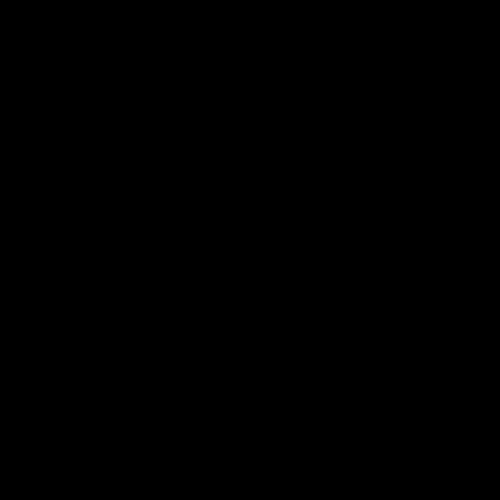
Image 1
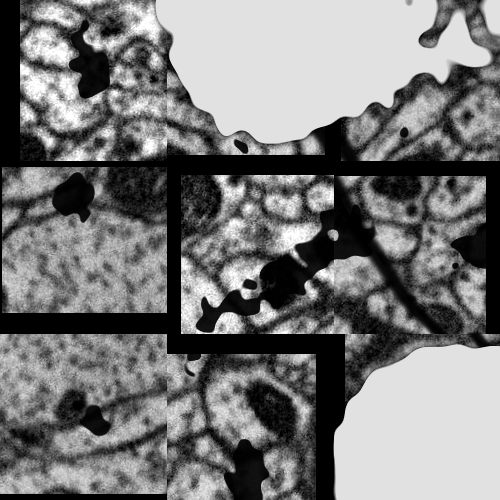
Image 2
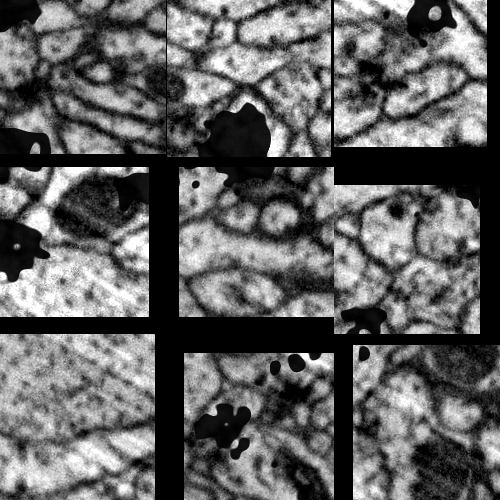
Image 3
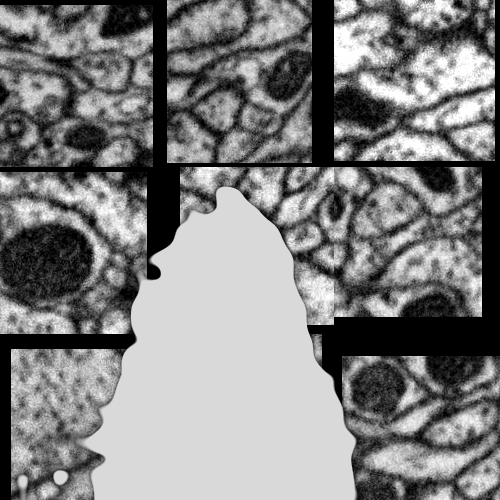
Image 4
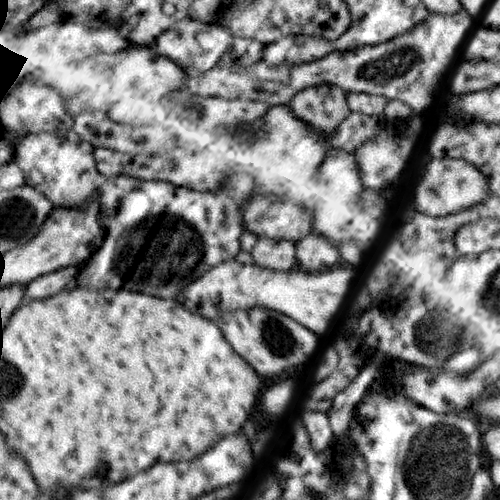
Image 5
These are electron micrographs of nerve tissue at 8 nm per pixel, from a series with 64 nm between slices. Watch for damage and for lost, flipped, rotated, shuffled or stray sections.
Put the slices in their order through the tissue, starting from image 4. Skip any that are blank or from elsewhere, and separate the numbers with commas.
4, 2, 5, 3

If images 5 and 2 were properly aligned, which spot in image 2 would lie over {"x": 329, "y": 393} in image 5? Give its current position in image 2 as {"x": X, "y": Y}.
{"x": 368, "y": 356}

